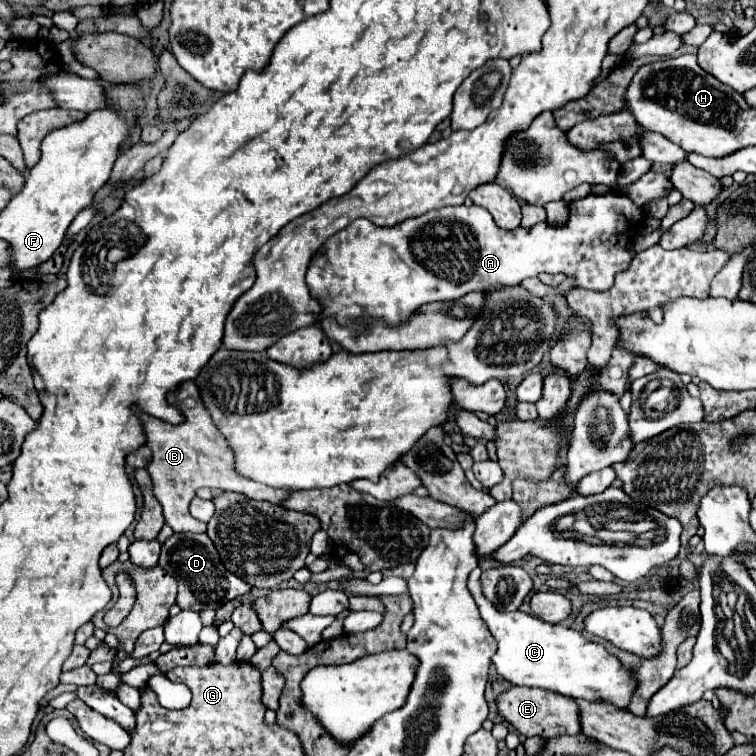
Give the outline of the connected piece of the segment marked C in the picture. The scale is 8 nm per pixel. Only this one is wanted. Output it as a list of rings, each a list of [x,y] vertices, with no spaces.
[[[476,568],[470,578],[468,578],[468,590],[470,594],[474,596],[478,608],[480,608],[480,614],[482,614],[482,620],[486,622],[490,634],[494,636],[496,644],[498,644],[498,650],[496,654],[492,656],[492,662],[496,666],[496,672],[508,680],[510,684],[514,686],[534,686],[534,688],[542,688],[542,690],[550,690],[550,692],[558,692],[562,696],[570,696],[570,698],[582,698],[582,700],[588,700],[588,702],[610,702],[614,704],[616,708],[628,708],[630,704],[630,698],[636,690],[636,674],[634,670],[626,668],[618,656],[614,656],[612,652],[608,652],[602,644],[594,642],[594,640],[588,640],[586,636],[582,636],[580,632],[572,630],[572,628],[562,628],[560,624],[546,624],[530,614],[524,614],[520,610],[516,612],[498,612],[494,610],[494,606],[484,598],[482,590],[480,590],[480,568]]]

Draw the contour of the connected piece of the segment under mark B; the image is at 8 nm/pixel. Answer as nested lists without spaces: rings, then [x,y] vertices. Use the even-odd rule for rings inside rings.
[[[192,380],[184,382],[178,388],[178,394],[170,394],[168,400],[184,414],[186,422],[172,426],[150,416],[142,416],[142,422],[148,438],[146,444],[154,454],[152,462],[148,464],[148,472],[154,482],[154,496],[162,504],[166,524],[174,532],[206,532],[206,524],[192,518],[188,512],[190,500],[196,496],[196,490],[202,486],[226,488],[228,492],[238,492],[254,500],[268,500],[272,504],[282,504],[290,496],[290,490],[262,486],[250,478],[244,478],[234,470],[234,452],[230,450],[226,438],[218,434],[218,428],[214,426],[210,412],[206,410],[198,394],[198,386]]]

